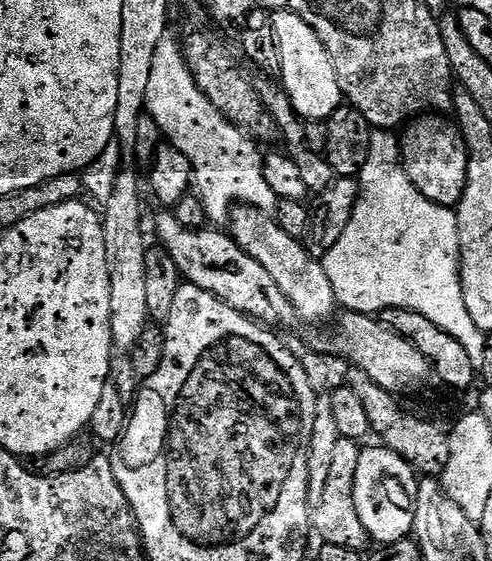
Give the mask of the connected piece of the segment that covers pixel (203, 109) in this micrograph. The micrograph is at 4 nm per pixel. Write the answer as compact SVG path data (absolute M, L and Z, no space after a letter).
M164 37L156 47L145 100L147 115L157 124L167 143L188 157L198 197L204 204L207 219L211 223L225 223L235 204L255 206L257 210L267 212L277 207L280 200L264 178L264 154L263 151L258 151L261 150L259 143L233 126L213 106L208 96L200 92L184 60L182 43L177 37Z

